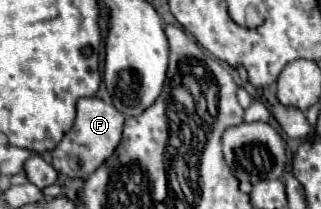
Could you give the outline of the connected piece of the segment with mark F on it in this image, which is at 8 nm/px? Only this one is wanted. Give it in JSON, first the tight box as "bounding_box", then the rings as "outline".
{"bounding_box":[53,98,123,178],"outline":[[[79,98],[77,116],[73,128],[65,134],[59,146],[53,150],[53,168],[69,178],[89,178],[117,148],[123,130],[123,114],[113,104],[105,104],[101,98]]]}

